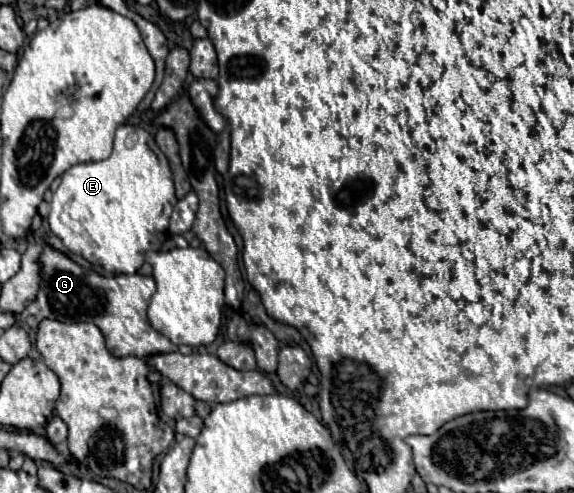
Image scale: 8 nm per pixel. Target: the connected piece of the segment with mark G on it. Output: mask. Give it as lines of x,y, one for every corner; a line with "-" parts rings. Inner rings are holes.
44,245
40,257
40,289
36,299
20,313
20,323
26,327
28,335
34,339
38,323
42,319
56,319
70,323
74,321
88,321
96,323
106,339
106,347
114,357
148,357
152,353
170,353
178,351
178,347
166,339
162,333
150,327
146,319
146,309
151,294
154,294
156,283
152,276
139,273
132,275
118,274
104,277
95,271
84,271
76,265
68,255
62,251

